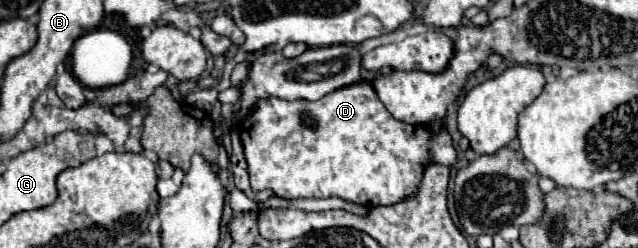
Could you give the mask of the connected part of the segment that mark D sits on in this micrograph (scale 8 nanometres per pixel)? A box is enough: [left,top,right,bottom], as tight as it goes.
[238,81,456,207]

